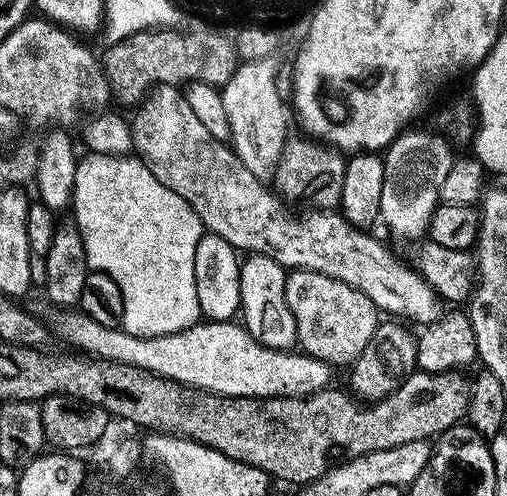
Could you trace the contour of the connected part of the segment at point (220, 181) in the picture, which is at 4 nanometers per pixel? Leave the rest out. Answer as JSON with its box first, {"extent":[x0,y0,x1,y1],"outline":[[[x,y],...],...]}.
{"extent":[130,86,444,325],"outline":[[[152,86],[139,109],[135,119],[130,120],[134,154],[146,163],[161,185],[173,189],[195,210],[208,232],[223,237],[237,252],[273,257],[282,267],[316,271],[345,281],[345,285],[365,293],[380,312],[391,317],[428,325],[444,314],[444,304],[419,272],[398,263],[390,249],[371,233],[355,227],[334,210],[311,209],[306,212],[308,215],[294,215],[264,180],[241,163],[227,143],[217,141],[201,125],[178,86]]]}

